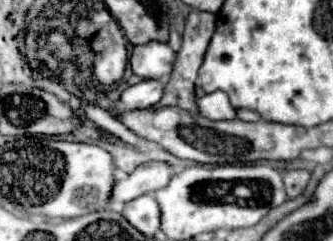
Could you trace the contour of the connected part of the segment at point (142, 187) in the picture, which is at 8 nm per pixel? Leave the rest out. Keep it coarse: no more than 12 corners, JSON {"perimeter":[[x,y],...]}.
{"perimeter":[[165,163],[139,165],[115,181],[109,203],[155,193],[173,177]]}

